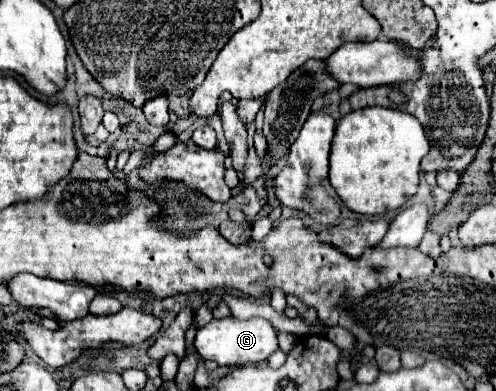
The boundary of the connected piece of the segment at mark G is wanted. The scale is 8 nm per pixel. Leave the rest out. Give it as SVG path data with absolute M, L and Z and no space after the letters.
M234 316L212 320L196 332L194 348L204 360L216 360L220 366L244 366L244 364L258 364L266 362L270 354L278 350L276 328L266 318L248 318L238 320Z

